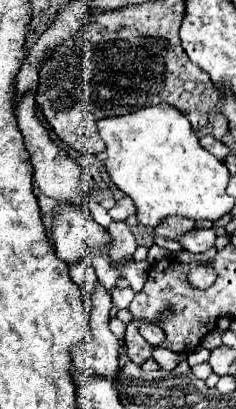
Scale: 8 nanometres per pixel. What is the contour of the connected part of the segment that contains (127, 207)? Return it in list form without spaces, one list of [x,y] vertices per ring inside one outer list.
[[[121,198],[111,210],[109,210],[109,216],[115,220],[115,222],[119,222],[119,220],[125,220],[125,218],[129,218],[129,216],[133,216],[135,214],[135,204],[131,202],[131,198]]]

